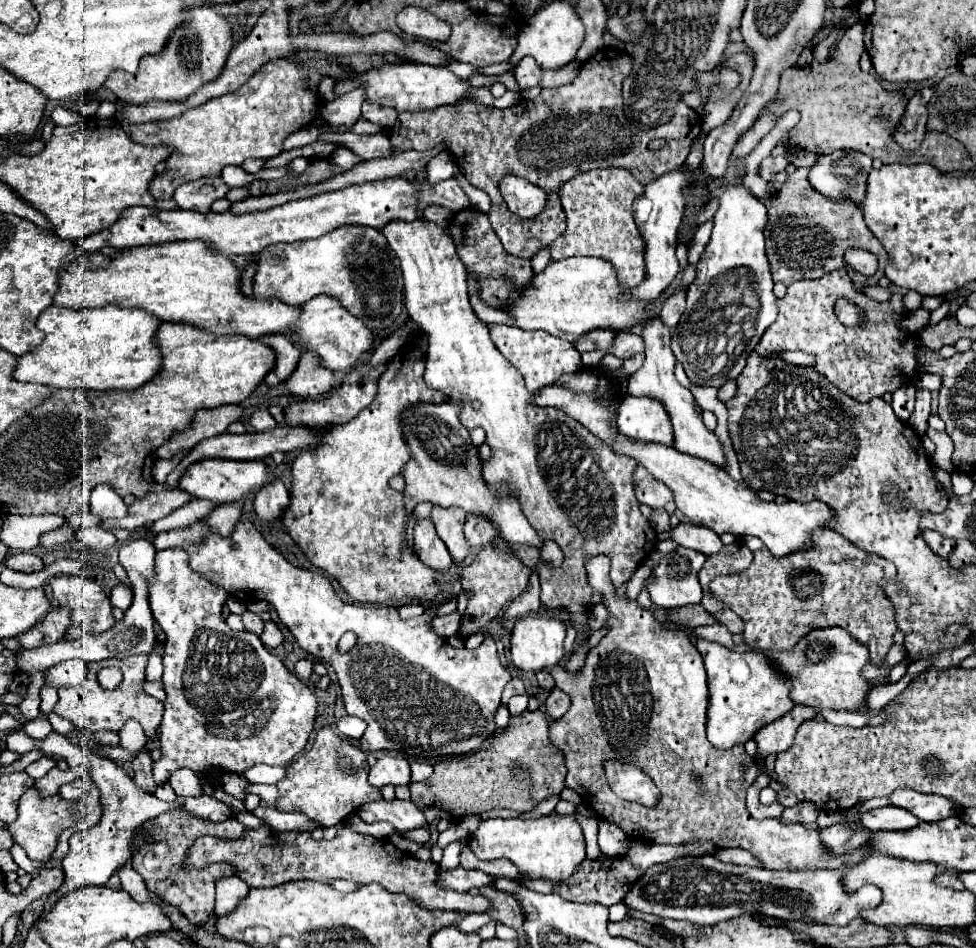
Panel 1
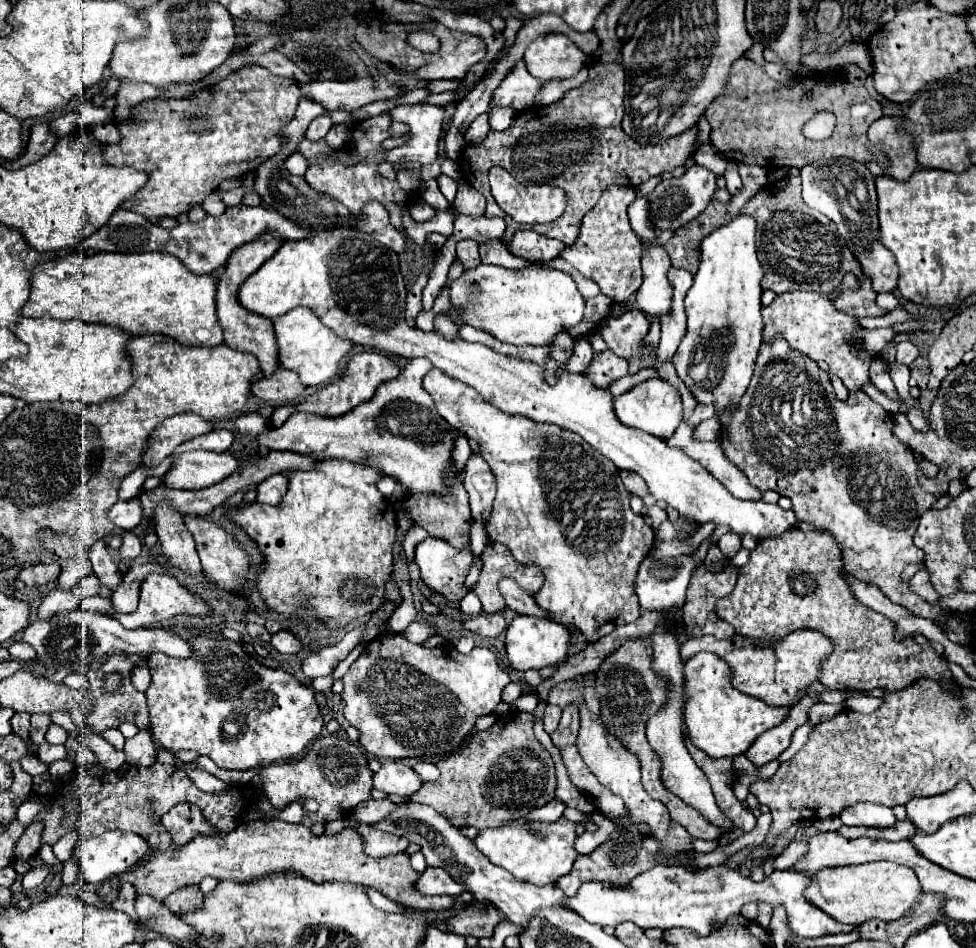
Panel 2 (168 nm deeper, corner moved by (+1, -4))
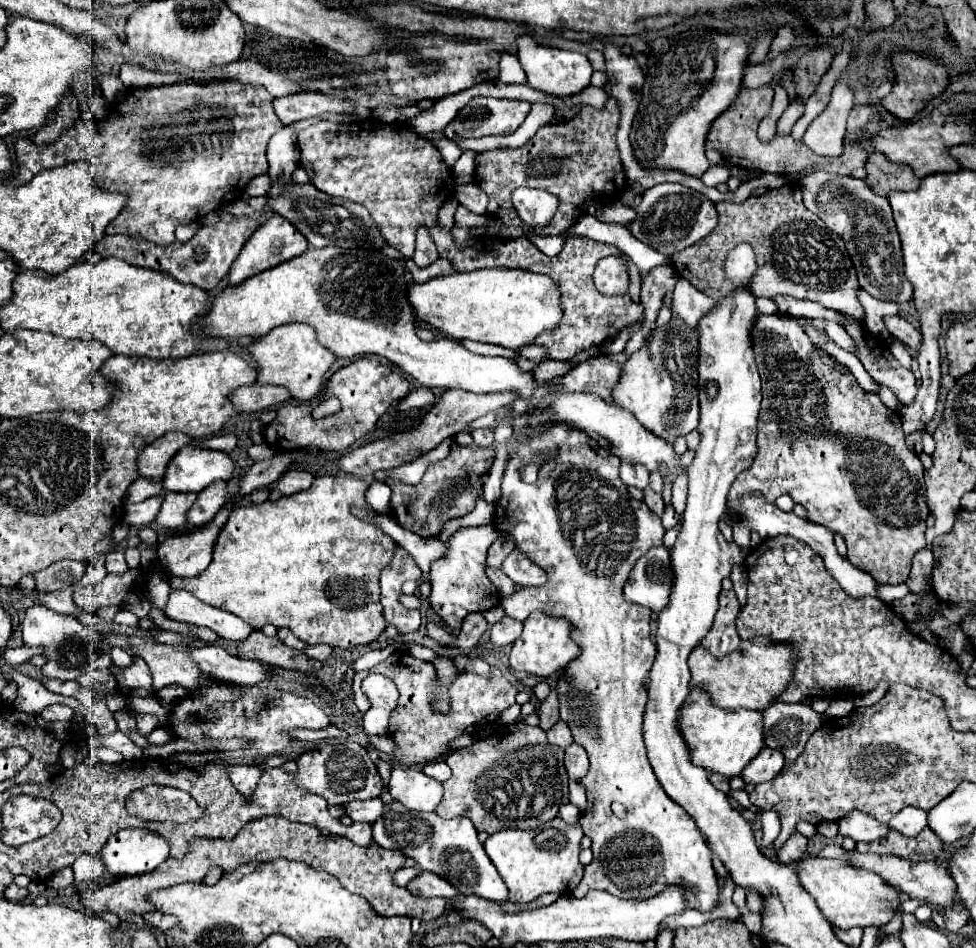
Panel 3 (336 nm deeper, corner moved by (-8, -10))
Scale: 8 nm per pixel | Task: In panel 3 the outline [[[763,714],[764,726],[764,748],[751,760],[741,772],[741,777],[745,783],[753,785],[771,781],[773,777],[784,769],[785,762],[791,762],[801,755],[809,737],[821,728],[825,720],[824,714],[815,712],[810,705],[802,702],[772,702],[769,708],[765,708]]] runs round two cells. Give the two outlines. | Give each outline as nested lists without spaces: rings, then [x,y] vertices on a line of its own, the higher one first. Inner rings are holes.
[[[772,702],[769,708],[765,708],[763,714],[764,726],[764,748],[773,749],[781,752],[786,762],[796,759],[801,755],[802,749],[805,747],[809,737],[821,728],[822,722],[825,720],[824,714],[820,715],[815,712],[810,705],[802,702]]]
[[[762,748],[757,757],[751,760],[741,772],[745,783],[753,785],[771,781],[773,777],[784,769],[786,759],[781,752],[769,748]]]

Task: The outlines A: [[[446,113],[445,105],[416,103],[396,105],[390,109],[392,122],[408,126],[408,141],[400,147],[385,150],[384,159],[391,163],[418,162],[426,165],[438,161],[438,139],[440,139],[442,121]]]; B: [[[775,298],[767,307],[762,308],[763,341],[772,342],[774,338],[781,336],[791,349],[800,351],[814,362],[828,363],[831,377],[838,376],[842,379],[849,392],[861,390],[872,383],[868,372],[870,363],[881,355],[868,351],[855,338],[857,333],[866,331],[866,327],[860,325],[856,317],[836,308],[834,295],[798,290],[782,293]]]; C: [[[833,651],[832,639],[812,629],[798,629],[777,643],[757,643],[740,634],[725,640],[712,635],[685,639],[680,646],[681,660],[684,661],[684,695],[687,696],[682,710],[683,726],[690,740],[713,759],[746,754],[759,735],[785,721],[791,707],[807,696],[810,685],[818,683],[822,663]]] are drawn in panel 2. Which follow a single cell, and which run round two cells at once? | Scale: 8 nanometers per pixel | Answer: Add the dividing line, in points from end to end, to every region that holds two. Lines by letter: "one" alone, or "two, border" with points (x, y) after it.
A: one
B: one
C: two, border (684, 661), (699, 651), (715, 653), (732, 669), (734, 687), (765, 703), (790, 708)

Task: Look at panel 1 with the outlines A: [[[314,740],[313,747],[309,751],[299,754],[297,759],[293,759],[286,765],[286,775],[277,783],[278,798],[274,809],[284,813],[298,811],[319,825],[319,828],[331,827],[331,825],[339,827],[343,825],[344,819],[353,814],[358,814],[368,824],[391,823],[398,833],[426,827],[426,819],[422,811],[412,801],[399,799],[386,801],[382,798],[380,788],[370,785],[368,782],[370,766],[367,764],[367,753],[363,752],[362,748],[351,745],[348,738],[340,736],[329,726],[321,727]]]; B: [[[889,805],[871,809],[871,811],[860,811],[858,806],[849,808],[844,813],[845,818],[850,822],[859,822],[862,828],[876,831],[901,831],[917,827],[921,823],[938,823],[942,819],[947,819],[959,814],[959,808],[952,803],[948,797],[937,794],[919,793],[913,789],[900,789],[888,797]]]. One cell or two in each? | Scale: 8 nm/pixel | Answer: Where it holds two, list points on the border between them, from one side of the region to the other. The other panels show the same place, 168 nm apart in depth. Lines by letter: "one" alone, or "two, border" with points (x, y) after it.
A: two, border (381, 797), (379, 800), (365, 802), (356, 813)
B: two, border (890, 804), (895, 804), (908, 810), (920, 823)

